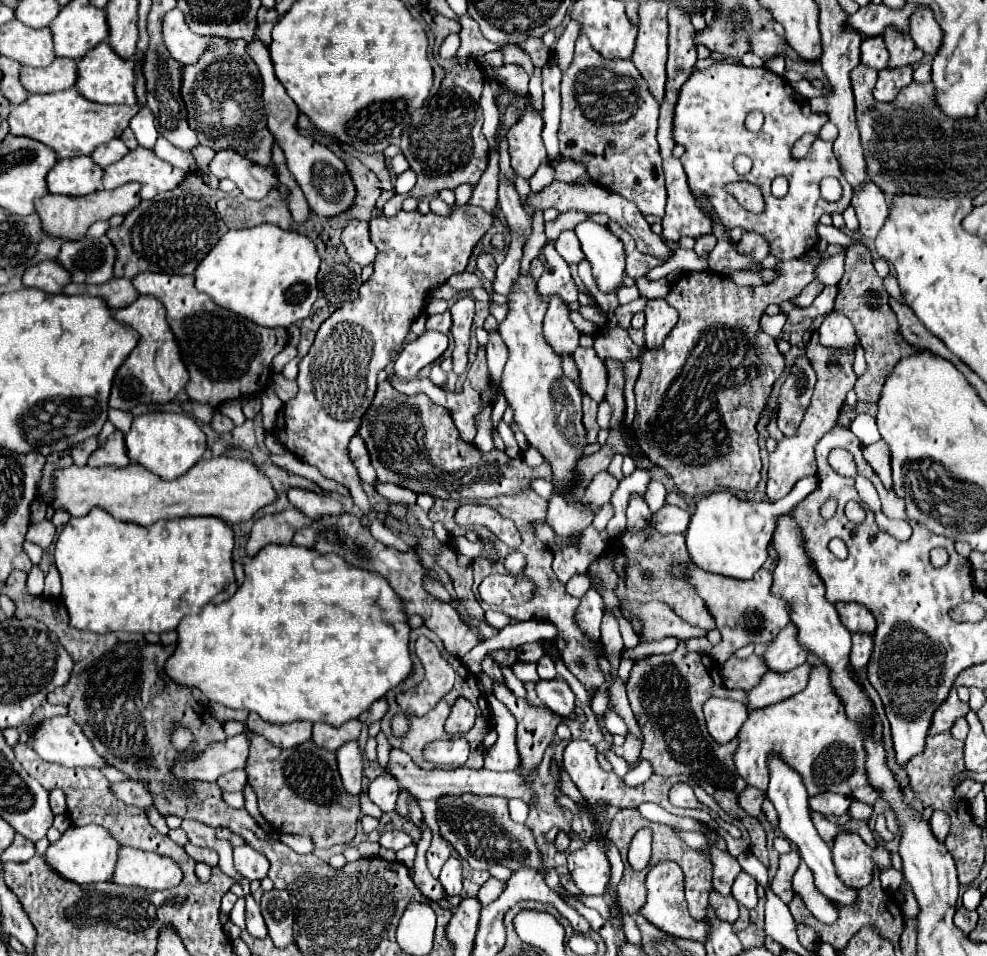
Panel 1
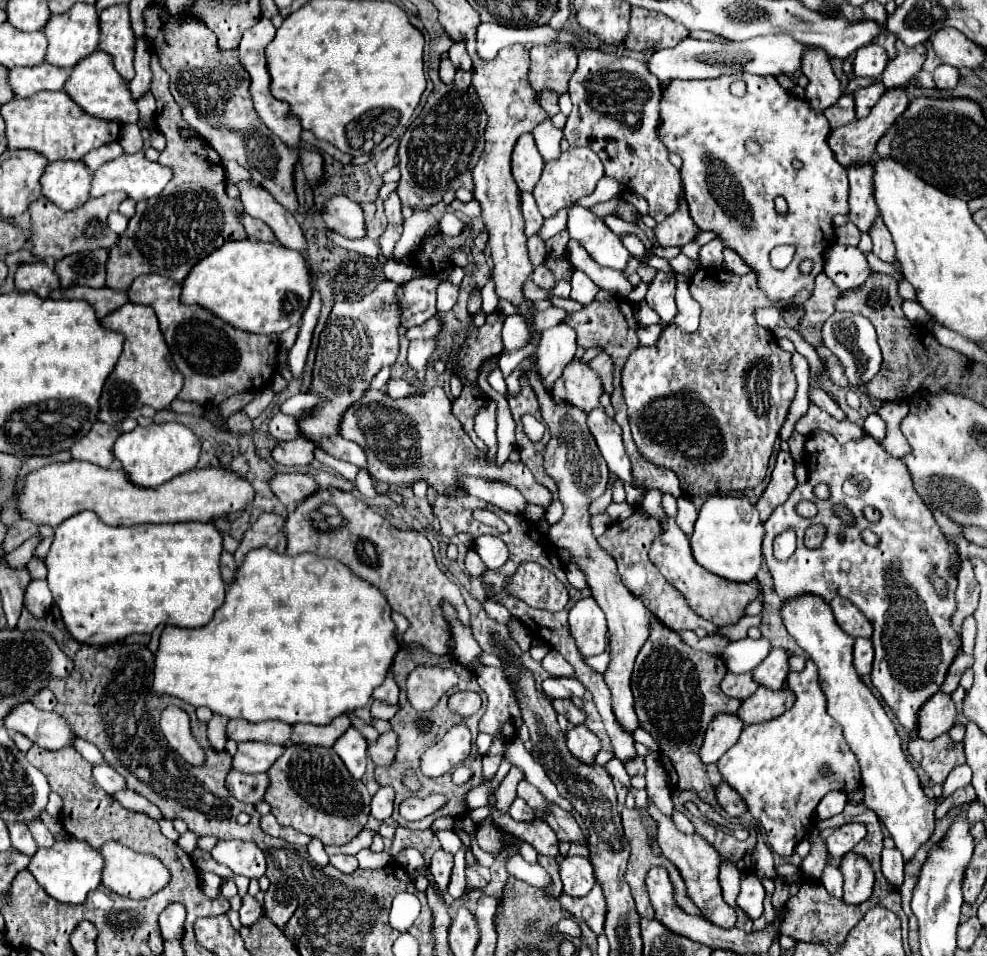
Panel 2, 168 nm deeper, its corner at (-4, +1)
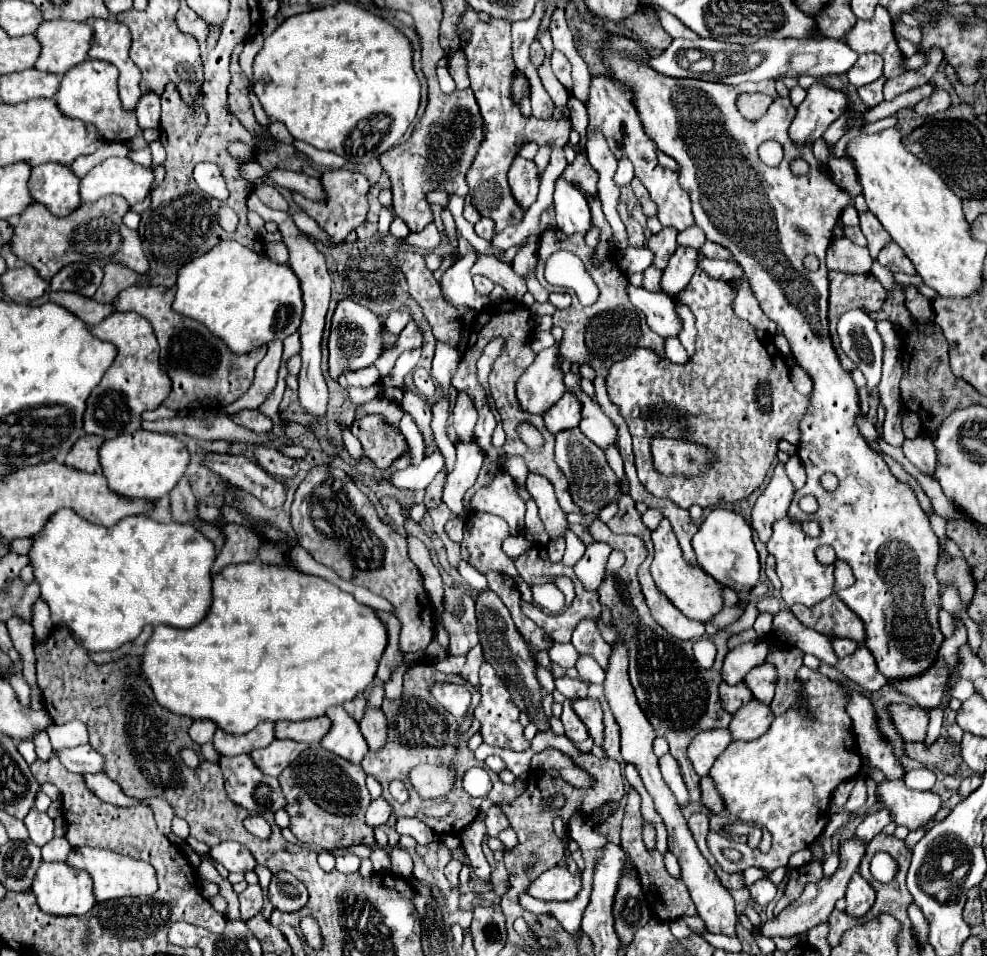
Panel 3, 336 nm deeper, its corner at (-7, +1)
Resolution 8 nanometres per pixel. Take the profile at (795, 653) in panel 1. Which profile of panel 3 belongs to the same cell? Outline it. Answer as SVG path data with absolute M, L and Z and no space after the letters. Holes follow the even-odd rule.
M765 662L757 668L753 668L743 682L749 686L749 690L753 692L753 698L761 700L763 704L771 704L773 694L775 694L775 686L777 686L777 670L773 664Z

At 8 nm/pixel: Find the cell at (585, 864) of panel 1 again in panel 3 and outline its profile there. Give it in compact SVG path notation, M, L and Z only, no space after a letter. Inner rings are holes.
M555 866L543 872L529 888L527 894L539 900L573 900L581 892L581 872L575 874L567 866Z

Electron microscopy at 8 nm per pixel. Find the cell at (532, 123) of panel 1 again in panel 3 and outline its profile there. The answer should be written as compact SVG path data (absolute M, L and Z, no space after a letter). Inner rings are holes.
M517 156L509 168L509 186L517 202L527 210L539 192L539 172L533 160Z

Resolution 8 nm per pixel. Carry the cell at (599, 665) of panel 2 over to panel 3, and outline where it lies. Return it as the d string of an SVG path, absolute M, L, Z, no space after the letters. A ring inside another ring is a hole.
M553 642L553 646L549 648L549 658L553 664L559 664L563 668L571 668L577 664L579 660L579 654L577 650L573 648L573 644L559 644L559 642Z

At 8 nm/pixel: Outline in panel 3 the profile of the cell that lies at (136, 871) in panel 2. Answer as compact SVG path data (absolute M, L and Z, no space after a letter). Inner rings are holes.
M73 848L67 862L75 868L87 870L95 882L95 898L97 902L123 898L123 896L147 896L151 898L157 892L157 874L155 868L143 860L135 860L113 850L103 848Z

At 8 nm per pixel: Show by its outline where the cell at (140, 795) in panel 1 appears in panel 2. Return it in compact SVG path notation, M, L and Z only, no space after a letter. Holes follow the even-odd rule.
M106 762L92 764L92 776L94 776L94 780L96 780L96 782L98 782L98 784L108 792L108 794L126 788L124 778L122 778L116 770L112 770Z

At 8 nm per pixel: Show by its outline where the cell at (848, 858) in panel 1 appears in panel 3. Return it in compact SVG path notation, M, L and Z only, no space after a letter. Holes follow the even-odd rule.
M855 872L851 882L847 884L845 900L847 900L847 914L863 916L873 906L875 890L873 890L873 886L867 880L861 878L859 872Z

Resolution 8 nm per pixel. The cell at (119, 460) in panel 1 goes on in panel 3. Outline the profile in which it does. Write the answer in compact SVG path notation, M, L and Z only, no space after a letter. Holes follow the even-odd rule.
M83 434L79 442L69 450L65 456L65 464L77 470L85 472L101 472L101 462L99 462L99 448L105 438L93 436L93 434Z

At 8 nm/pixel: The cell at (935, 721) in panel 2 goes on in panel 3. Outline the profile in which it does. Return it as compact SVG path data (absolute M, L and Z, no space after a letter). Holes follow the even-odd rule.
M893 704L889 708L893 722L905 742L923 742L929 728L929 710L921 706Z

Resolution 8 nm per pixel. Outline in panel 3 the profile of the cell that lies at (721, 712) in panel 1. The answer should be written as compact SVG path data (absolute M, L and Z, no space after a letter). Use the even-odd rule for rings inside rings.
M711 728L699 732L689 746L689 760L699 776L707 776L717 756L731 744L729 728Z

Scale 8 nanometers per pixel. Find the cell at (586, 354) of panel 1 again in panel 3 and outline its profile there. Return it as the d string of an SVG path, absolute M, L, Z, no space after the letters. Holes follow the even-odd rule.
M565 392L563 398L559 402L555 402L555 406L551 406L543 418L545 418L545 426L549 432L557 434L559 430L567 430L567 428L575 428L579 426L581 420L581 402L575 394Z

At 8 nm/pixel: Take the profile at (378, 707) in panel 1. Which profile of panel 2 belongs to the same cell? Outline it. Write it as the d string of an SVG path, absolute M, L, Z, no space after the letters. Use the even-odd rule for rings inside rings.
M390 668L388 670L388 678L384 678L384 682L374 690L372 696L374 698L380 698L380 700L384 700L388 704L396 704L398 702L398 694L400 694L400 688L394 682L394 670Z

